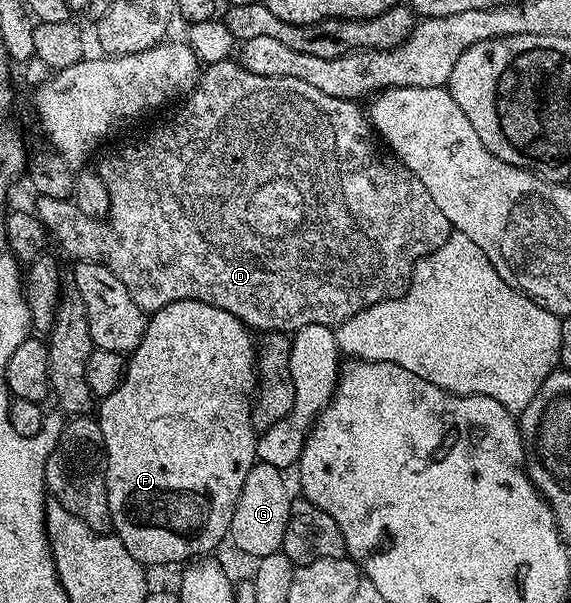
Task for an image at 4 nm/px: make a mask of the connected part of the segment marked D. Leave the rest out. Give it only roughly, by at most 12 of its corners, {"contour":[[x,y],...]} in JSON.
{"contour":[[205,66],[122,153],[118,233],[143,313],[254,331],[402,296],[452,226],[358,101]]}

